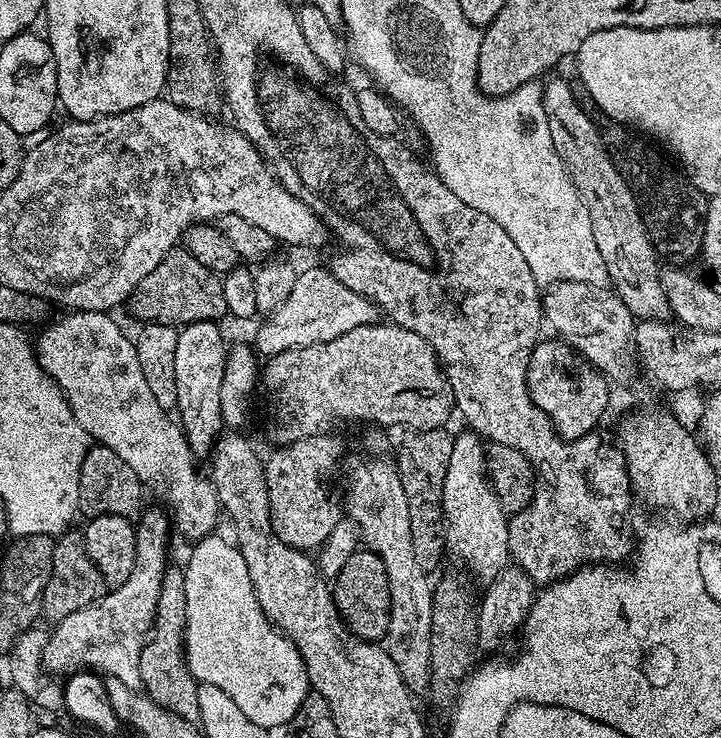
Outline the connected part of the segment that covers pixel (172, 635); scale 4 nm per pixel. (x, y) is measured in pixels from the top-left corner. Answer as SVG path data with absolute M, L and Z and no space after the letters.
M170 566L162 578L162 594L154 610L154 622L148 641L142 646L140 683L143 691L158 706L185 722L199 721L198 682L190 674L184 660L184 631L186 630L186 578L180 566Z

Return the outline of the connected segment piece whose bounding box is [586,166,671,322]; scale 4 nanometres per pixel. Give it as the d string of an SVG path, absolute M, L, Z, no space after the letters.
M613 166L612 172L588 172L588 205L590 224L597 243L598 254L606 265L609 283L622 298L623 304L635 319L650 318L652 322L665 321L671 315L669 299L661 282L659 255L645 229L640 205L621 172Z

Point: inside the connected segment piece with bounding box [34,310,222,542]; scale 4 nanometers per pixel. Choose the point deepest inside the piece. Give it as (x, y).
(95, 364)

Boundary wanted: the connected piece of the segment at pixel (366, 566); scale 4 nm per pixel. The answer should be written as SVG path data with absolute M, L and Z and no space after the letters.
M367 550L356 551L334 578L331 590L340 617L358 639L369 642L380 642L385 639L390 626L391 596L386 568L378 554Z

